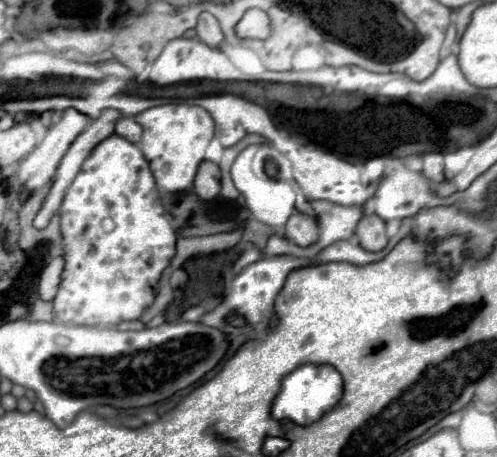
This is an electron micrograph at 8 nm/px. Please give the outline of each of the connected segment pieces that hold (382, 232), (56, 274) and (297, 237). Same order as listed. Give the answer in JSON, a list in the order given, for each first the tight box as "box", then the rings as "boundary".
[{"box":[356,215,388,251],"boundary":[[[370,215],[370,217],[362,217],[356,229],[356,237],[358,243],[366,249],[366,251],[382,251],[388,245],[388,237],[386,237],[386,225],[378,215]]]},{"box":[38,257,64,301],"boundary":[[[54,257],[42,271],[40,275],[40,283],[38,283],[38,293],[44,301],[52,301],[56,291],[58,291],[58,283],[60,283],[60,275],[64,269],[64,259],[62,257]]]},{"box":[286,213,318,247],"boundary":[[[306,213],[292,215],[292,219],[288,219],[288,223],[286,223],[286,237],[300,247],[308,247],[308,245],[316,243],[318,241],[316,219]]]}]

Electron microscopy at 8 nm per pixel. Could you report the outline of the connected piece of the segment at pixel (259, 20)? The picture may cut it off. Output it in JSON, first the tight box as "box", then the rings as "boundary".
{"box":[236,9,270,39],"boundary":[[[250,9],[242,17],[242,21],[236,25],[236,33],[240,37],[250,37],[250,39],[266,39],[270,35],[270,19],[264,11],[260,9]]]}

